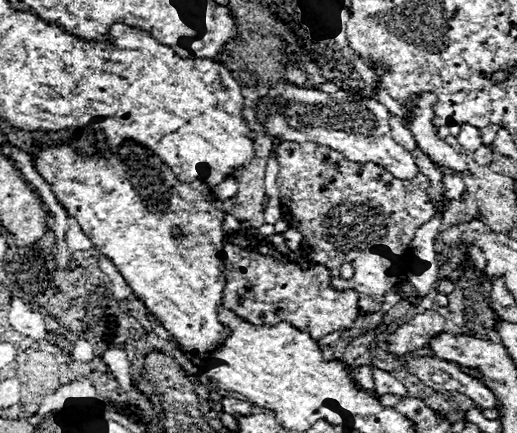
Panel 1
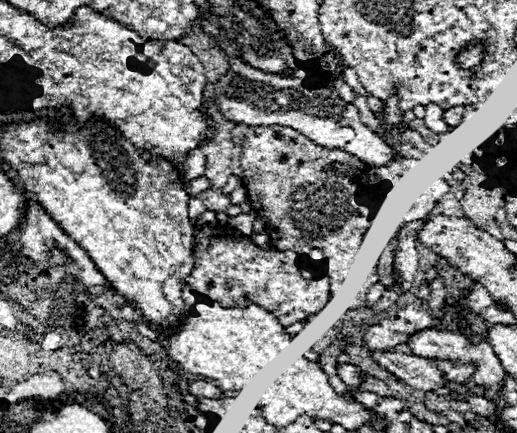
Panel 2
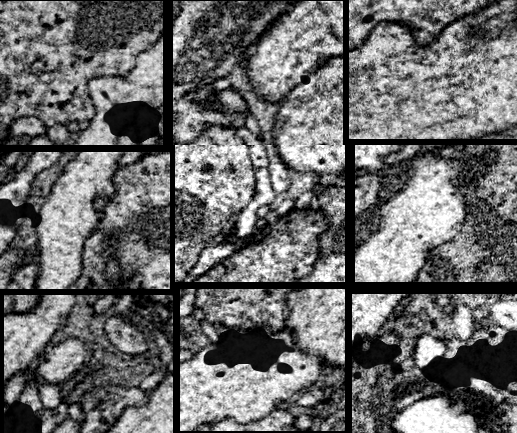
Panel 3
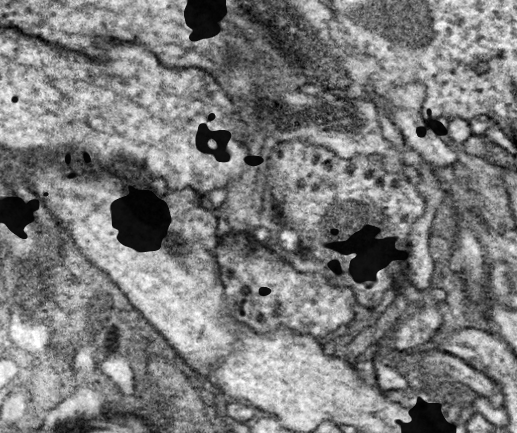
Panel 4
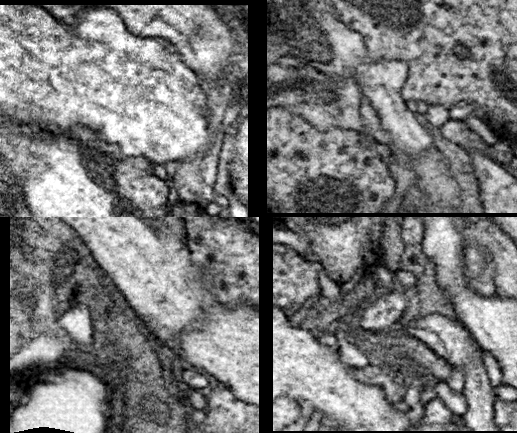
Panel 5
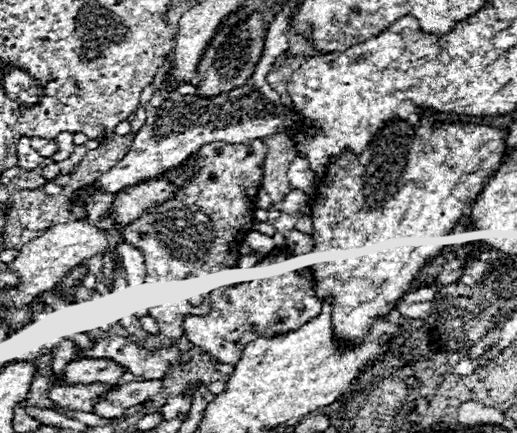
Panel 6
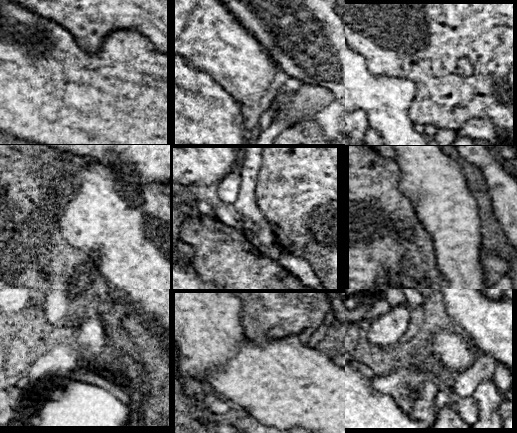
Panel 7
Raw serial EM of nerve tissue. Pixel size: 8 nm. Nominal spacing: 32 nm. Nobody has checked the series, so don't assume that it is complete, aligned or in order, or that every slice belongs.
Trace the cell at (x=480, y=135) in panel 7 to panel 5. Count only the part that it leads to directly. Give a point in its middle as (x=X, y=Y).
(x=458, y=112)

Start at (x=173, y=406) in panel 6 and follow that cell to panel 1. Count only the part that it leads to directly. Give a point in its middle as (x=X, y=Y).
(x=364, y=374)

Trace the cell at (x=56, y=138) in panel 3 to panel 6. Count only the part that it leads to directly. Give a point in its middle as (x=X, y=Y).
(x=65, y=142)

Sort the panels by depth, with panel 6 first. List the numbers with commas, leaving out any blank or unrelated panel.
6, 2, 1, 4, 5, 3, 7

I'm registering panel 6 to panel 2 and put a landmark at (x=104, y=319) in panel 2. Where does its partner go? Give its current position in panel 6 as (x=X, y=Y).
(x=408, y=343)

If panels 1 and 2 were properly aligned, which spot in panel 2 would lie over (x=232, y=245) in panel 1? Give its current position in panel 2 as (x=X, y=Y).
(x=200, y=229)

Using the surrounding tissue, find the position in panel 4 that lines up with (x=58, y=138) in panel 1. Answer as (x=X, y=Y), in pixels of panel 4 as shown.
(x=47, y=153)

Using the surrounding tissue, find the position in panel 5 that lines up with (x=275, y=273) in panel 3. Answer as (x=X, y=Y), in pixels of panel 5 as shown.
(x=229, y=260)

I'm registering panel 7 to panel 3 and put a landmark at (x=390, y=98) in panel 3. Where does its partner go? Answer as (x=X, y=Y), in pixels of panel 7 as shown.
(x=124, y=103)

